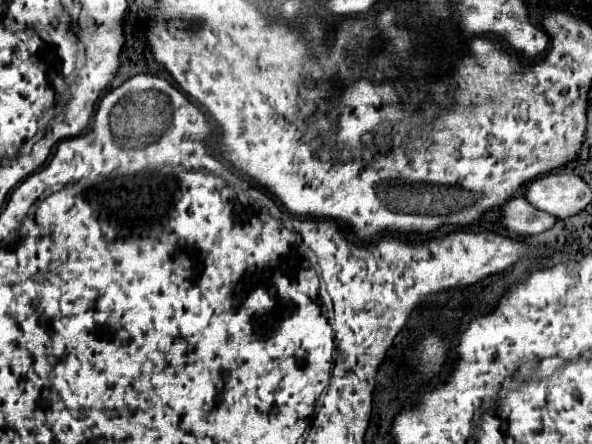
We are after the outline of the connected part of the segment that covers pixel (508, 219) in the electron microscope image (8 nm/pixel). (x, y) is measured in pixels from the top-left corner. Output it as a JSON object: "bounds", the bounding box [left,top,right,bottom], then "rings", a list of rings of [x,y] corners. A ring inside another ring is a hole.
{"bounds":[499,197,557,235],"rings":[[[515,197],[511,201],[507,201],[501,207],[501,219],[499,223],[517,235],[537,235],[547,231],[549,227],[553,227],[557,219],[549,217],[547,213],[541,213],[539,209],[533,209],[533,205],[529,205],[523,197]]]}

